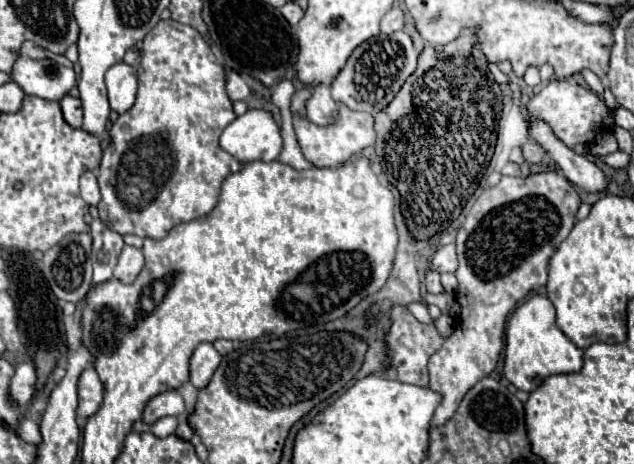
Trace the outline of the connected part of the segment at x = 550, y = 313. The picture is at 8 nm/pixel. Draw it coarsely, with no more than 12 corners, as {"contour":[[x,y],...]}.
{"contour":[[546,296],[506,328],[504,378],[532,392],[574,374],[584,352],[556,326]]}

